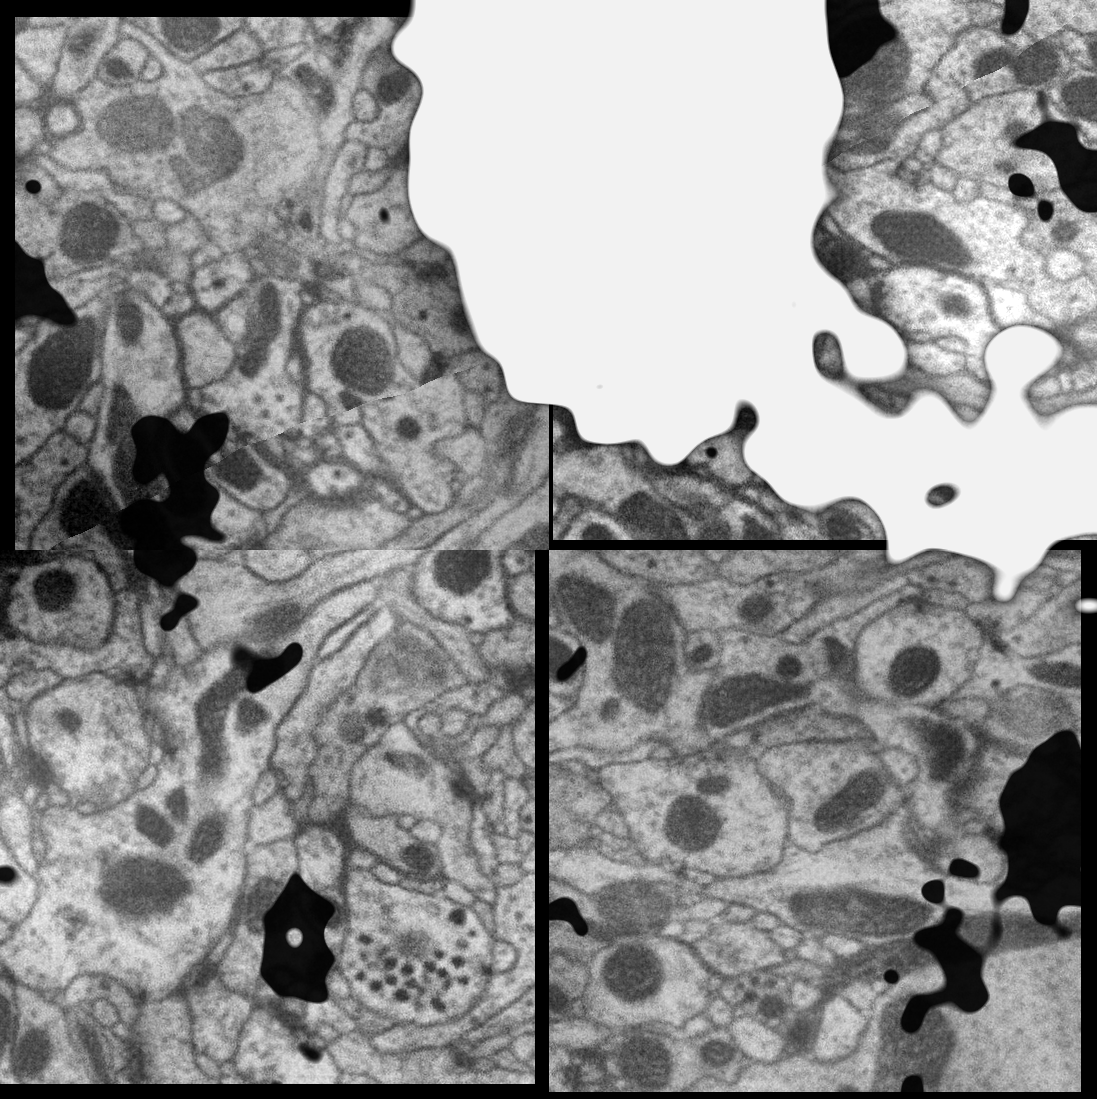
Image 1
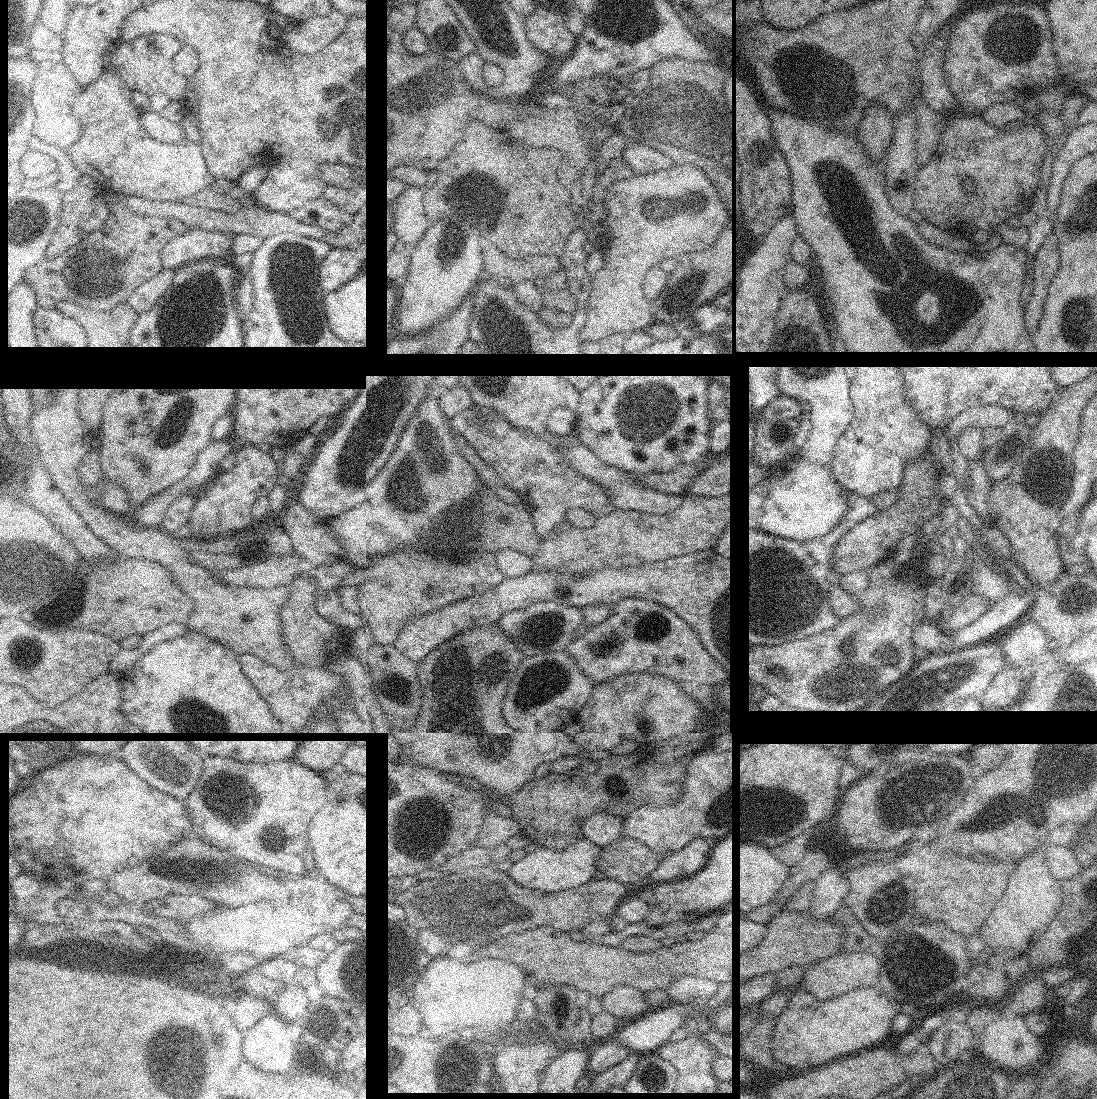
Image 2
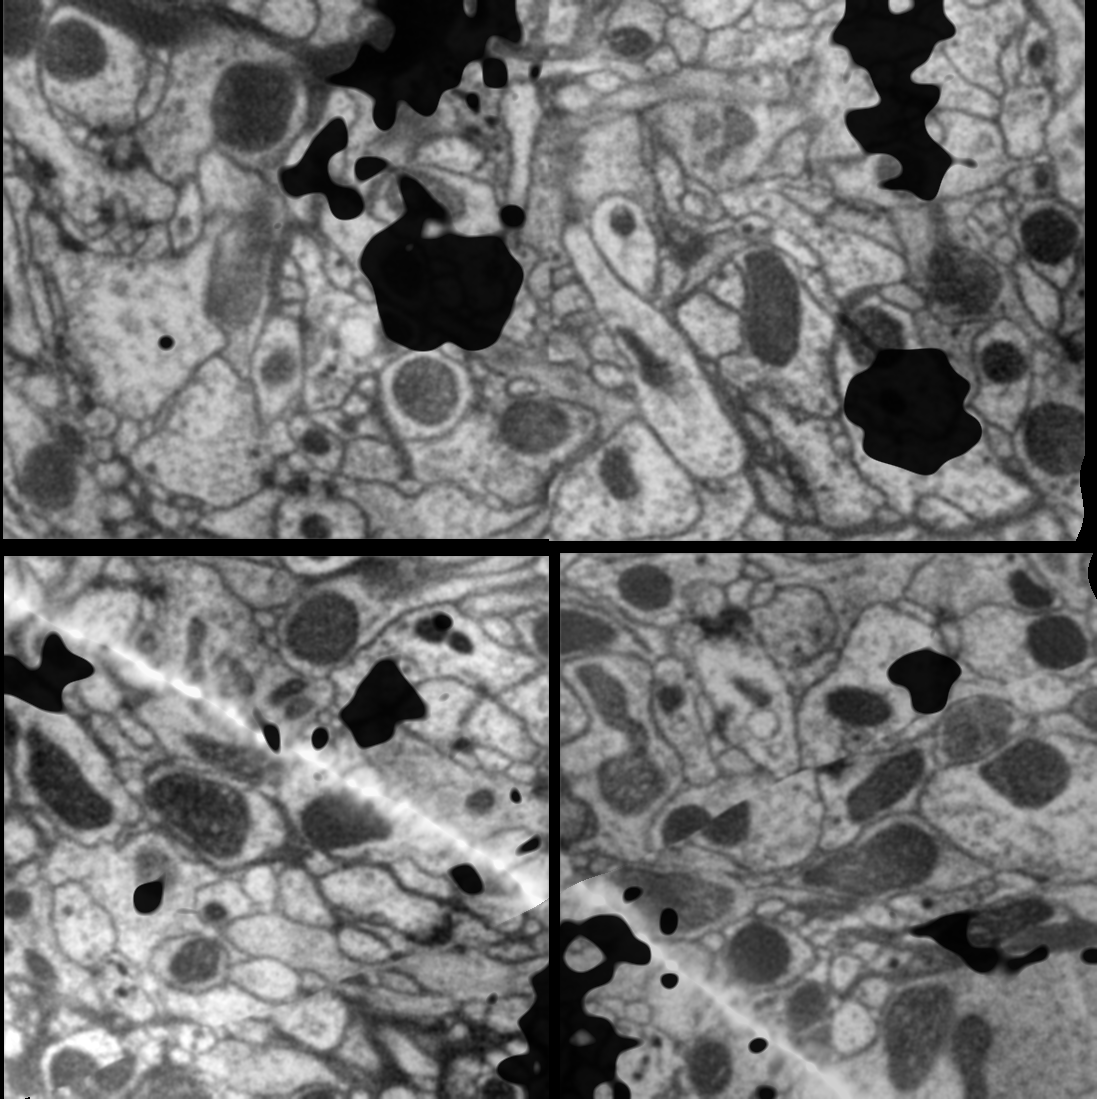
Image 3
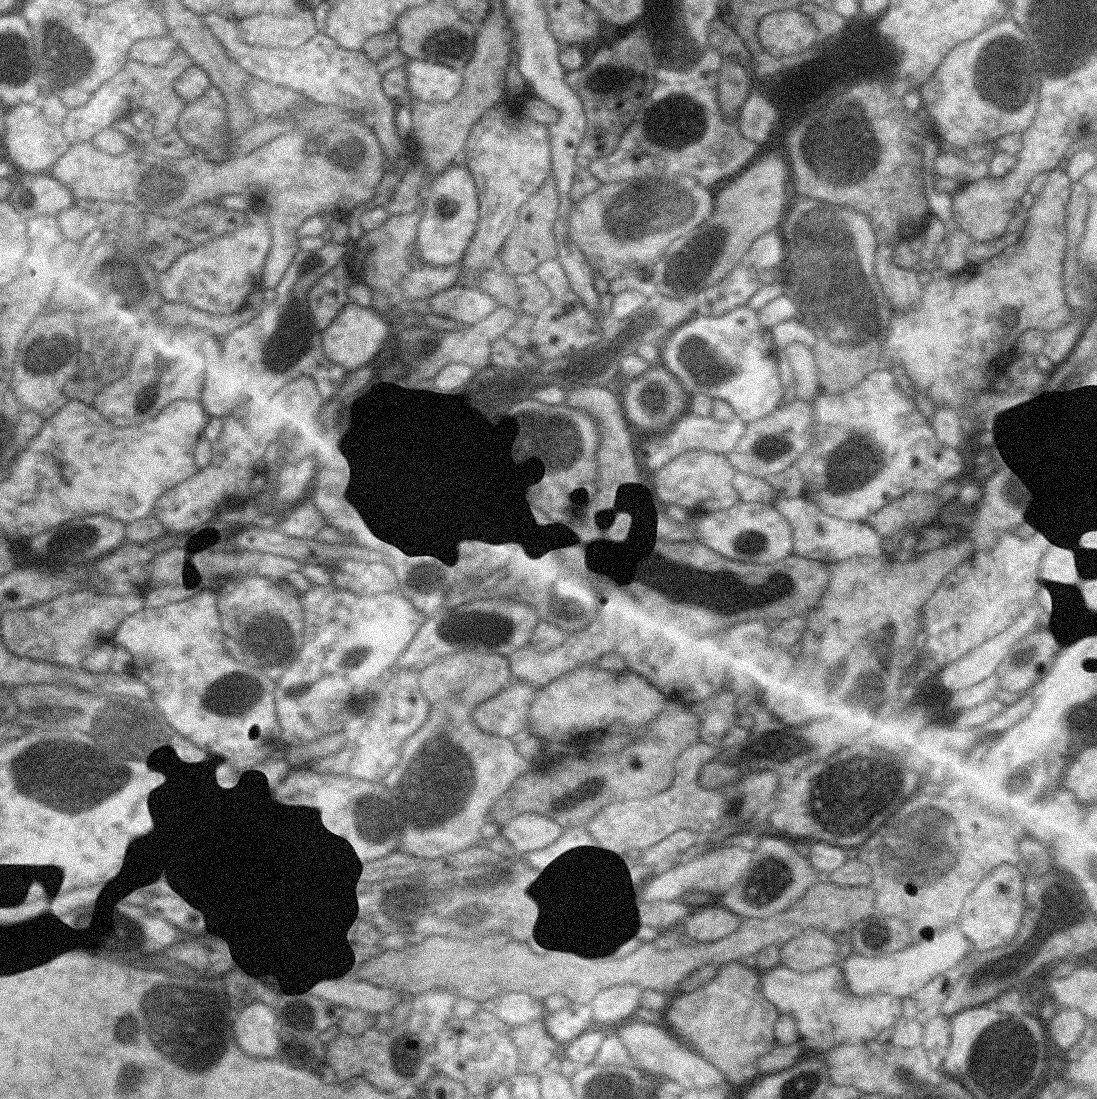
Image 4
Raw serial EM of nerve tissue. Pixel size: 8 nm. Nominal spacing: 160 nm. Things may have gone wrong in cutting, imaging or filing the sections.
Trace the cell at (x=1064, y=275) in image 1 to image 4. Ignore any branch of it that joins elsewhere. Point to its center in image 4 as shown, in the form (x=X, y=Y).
(x=529, y=832)

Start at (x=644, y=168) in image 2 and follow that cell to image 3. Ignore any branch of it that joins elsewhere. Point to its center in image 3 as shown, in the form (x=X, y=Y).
(x=457, y=152)

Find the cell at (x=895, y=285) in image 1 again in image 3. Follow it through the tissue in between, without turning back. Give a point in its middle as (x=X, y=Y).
(x=366, y=890)

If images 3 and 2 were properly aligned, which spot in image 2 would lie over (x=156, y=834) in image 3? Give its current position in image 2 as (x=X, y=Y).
(x=942, y=827)

